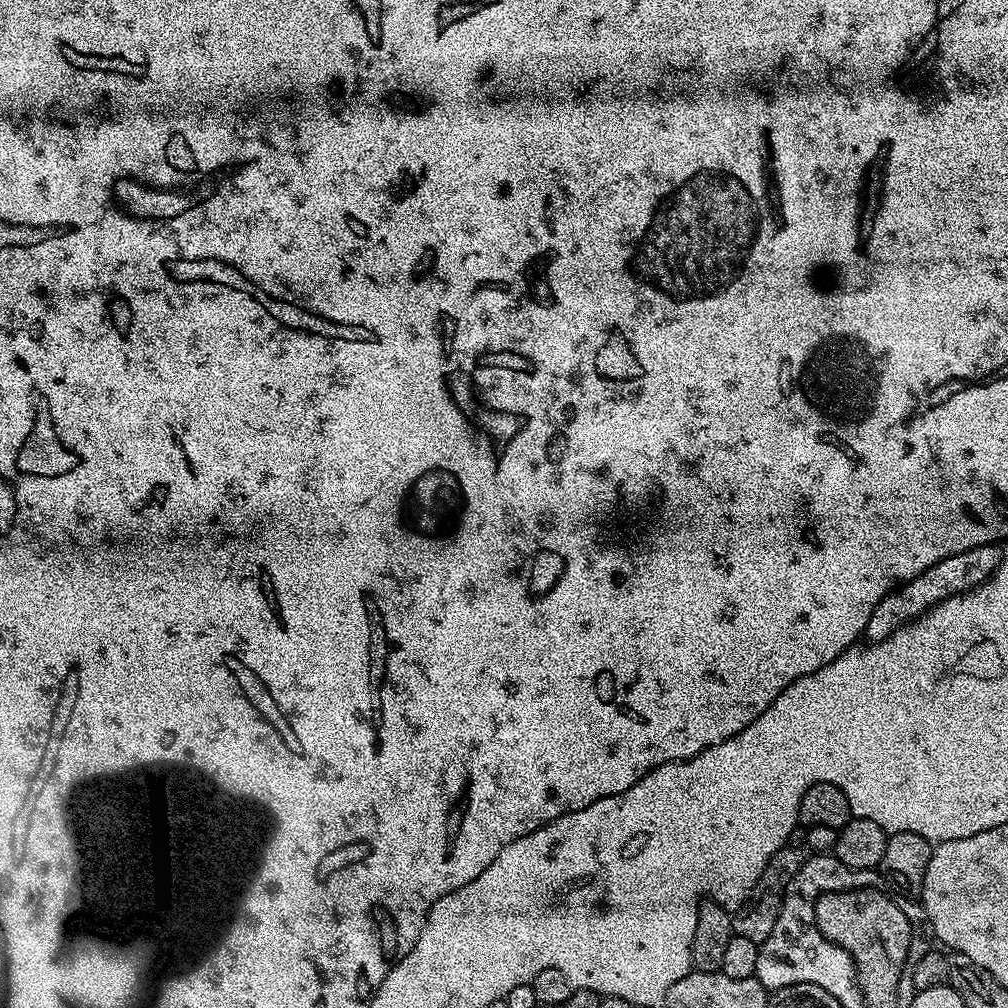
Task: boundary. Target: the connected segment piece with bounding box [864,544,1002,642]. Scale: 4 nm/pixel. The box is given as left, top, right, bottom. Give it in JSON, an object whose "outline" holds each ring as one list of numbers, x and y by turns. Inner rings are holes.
{"outline":[[983,544,974,550,966,550,962,554,954,554,918,574,918,578,909,580,908,583,900,585,899,588,891,591,874,606,874,610,868,619,868,625,864,628,864,636,869,641,875,642,885,640,894,630,898,630,904,624,910,624,913,620,920,619,929,608,941,604,952,596,959,596,987,584,992,578,997,566,1000,564,1002,555,996,544]]}

